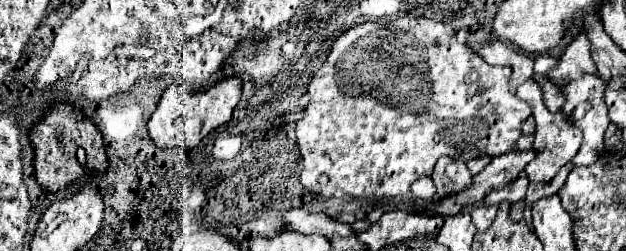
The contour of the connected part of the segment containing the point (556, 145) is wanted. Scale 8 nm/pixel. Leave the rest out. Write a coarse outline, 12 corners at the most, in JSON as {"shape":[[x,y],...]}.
{"shape":[[522,82],[516,96],[536,122],[536,164],[526,174],[550,182],[578,154],[582,132],[564,112],[552,114],[540,86]]}

